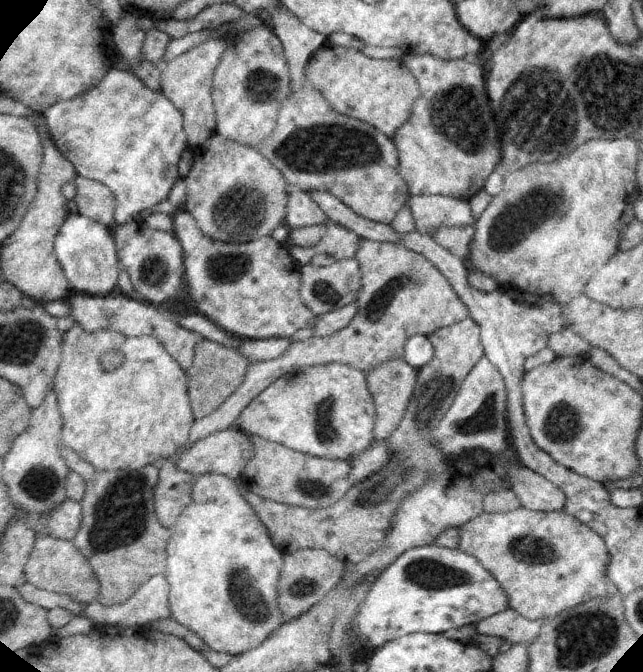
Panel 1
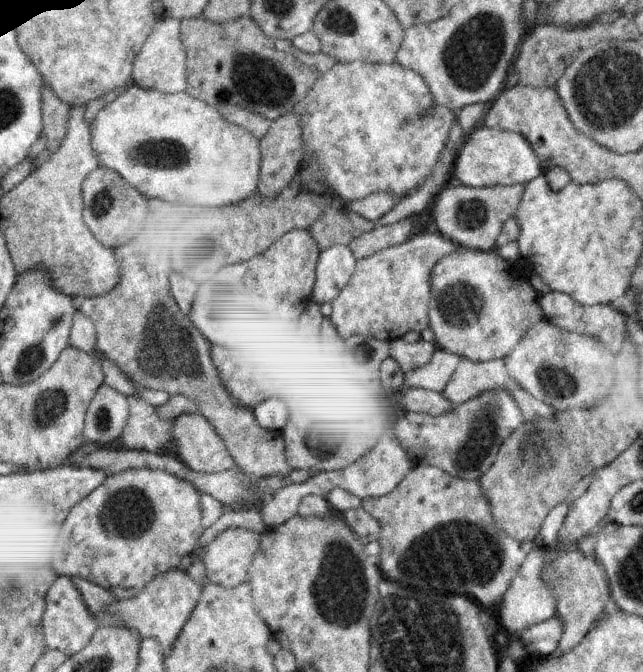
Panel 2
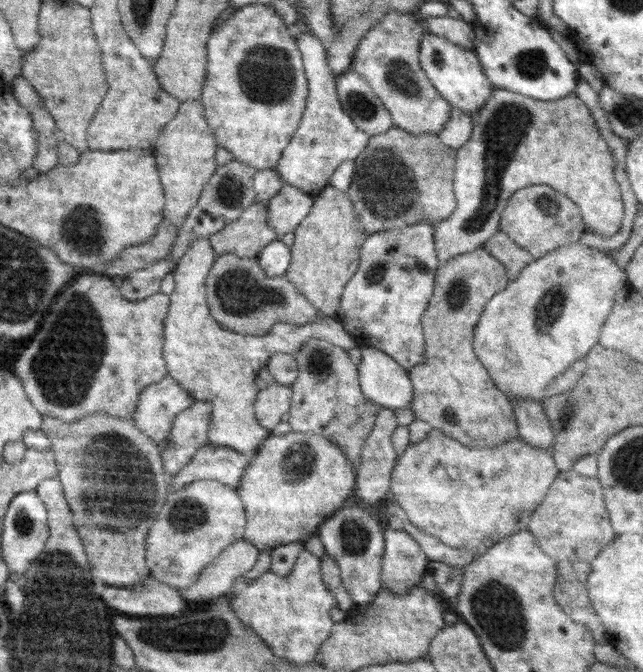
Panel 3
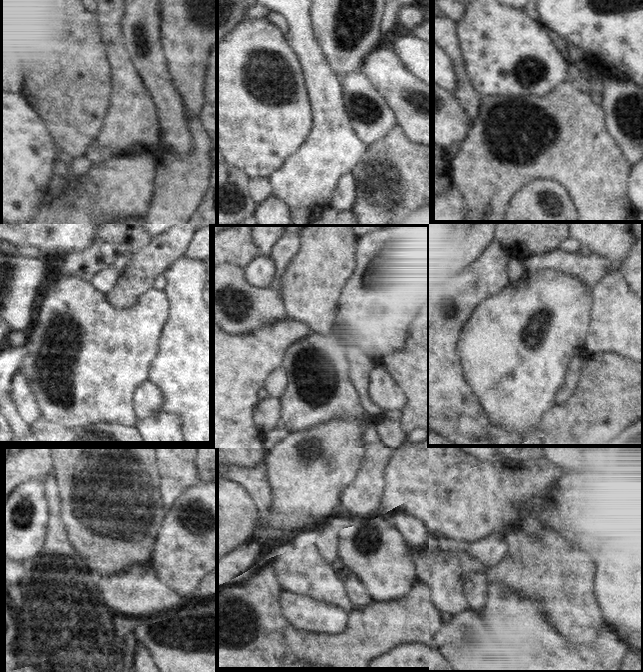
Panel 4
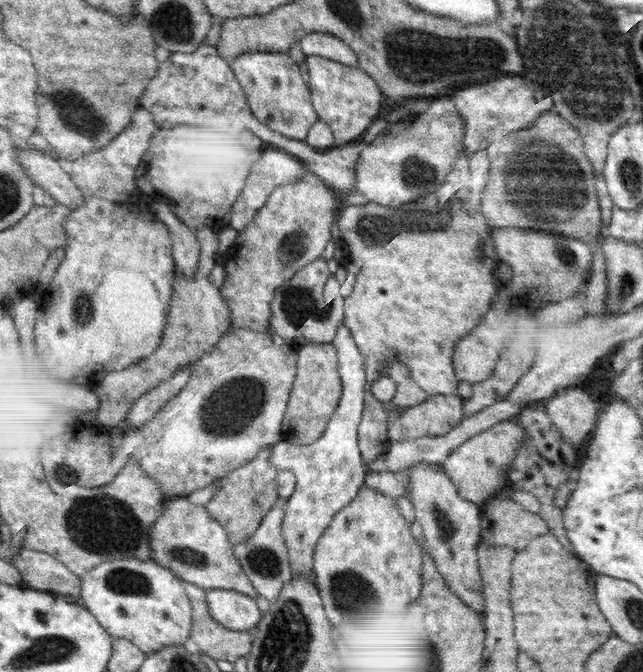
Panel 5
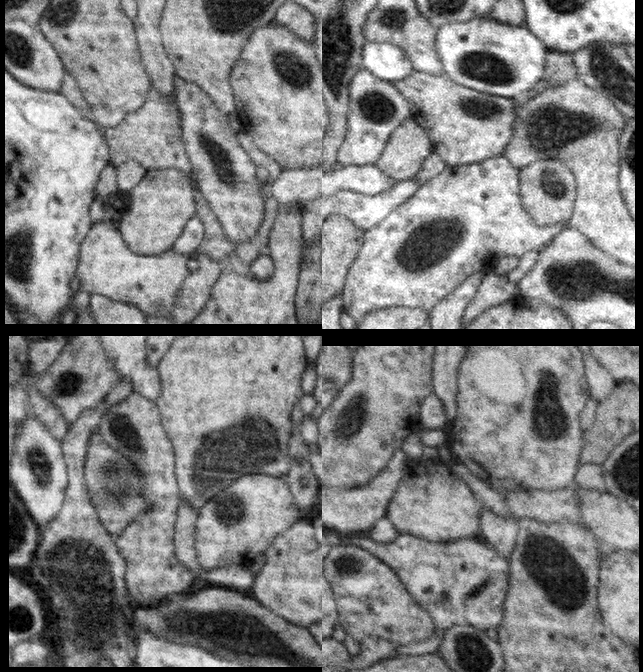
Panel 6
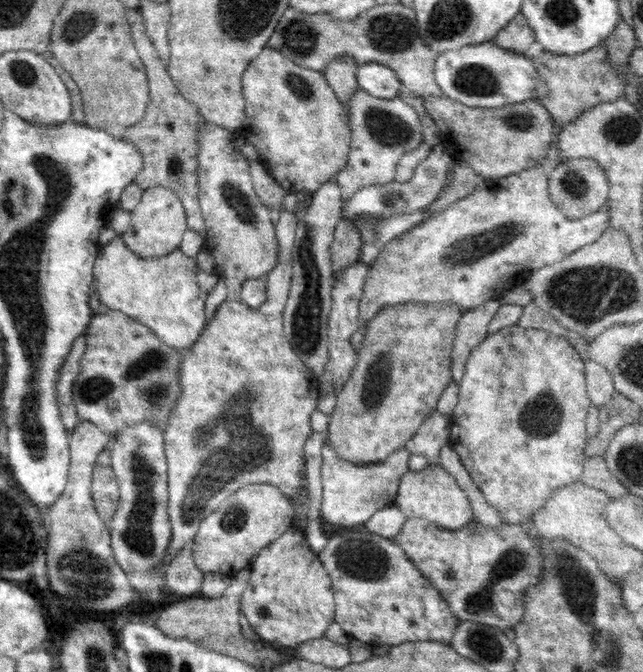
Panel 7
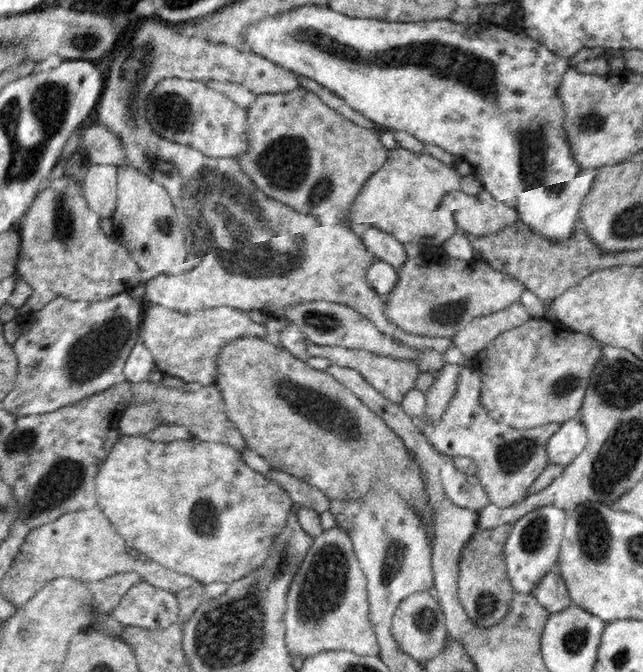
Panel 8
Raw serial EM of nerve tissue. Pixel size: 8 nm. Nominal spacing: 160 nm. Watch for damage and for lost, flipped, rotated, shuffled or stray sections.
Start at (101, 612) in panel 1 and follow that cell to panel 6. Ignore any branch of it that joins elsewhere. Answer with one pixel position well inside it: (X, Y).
(572, 273)

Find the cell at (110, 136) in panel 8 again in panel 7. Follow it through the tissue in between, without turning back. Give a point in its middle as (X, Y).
(181, 577)

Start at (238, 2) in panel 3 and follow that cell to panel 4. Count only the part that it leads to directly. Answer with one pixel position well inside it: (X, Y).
(308, 180)

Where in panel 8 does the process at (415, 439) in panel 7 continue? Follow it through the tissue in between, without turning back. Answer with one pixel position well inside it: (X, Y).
(201, 413)

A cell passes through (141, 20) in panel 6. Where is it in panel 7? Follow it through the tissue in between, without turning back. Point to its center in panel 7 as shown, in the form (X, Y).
(157, 16)

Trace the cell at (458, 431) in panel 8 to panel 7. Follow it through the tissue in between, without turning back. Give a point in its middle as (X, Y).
(381, 129)

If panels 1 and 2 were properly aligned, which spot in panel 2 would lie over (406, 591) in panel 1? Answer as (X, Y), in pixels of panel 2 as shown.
(52, 294)

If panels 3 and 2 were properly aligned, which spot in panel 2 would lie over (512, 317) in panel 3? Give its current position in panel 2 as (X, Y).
(213, 178)

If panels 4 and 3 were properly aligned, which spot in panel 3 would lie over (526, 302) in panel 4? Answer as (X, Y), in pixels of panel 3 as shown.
(537, 303)

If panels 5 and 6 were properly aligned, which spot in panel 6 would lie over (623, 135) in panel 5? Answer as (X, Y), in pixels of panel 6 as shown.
(45, 529)

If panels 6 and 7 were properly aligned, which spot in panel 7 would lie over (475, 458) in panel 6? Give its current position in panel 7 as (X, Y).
(475, 452)

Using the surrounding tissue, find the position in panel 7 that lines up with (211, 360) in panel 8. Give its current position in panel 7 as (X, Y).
(376, 451)

